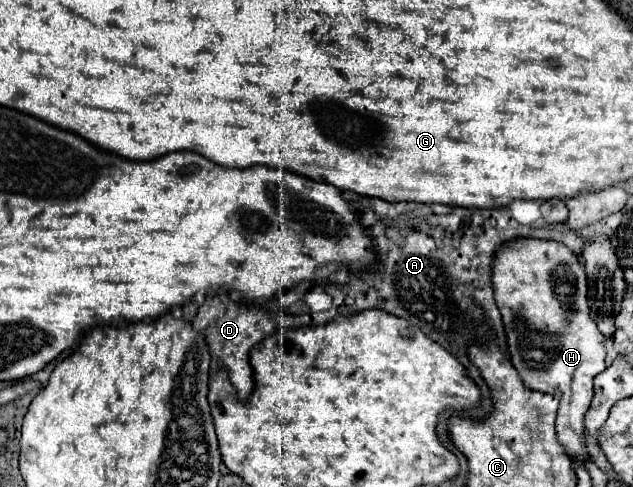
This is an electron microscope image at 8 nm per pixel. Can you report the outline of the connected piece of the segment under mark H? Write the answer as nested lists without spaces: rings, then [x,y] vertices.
[[[518,238],[510,240],[510,244],[502,244],[494,254],[492,262],[492,288],[498,310],[502,314],[504,332],[508,338],[508,350],[512,354],[512,364],[516,366],[524,384],[532,390],[552,392],[560,388],[560,408],[556,418],[556,434],[560,444],[566,448],[570,458],[578,456],[582,462],[586,454],[584,440],[584,416],[590,408],[590,400],[594,396],[592,380],[606,368],[606,346],[604,336],[590,318],[588,308],[588,284],[582,266],[582,256],[574,256],[566,244],[556,240],[540,240],[540,238]]]

